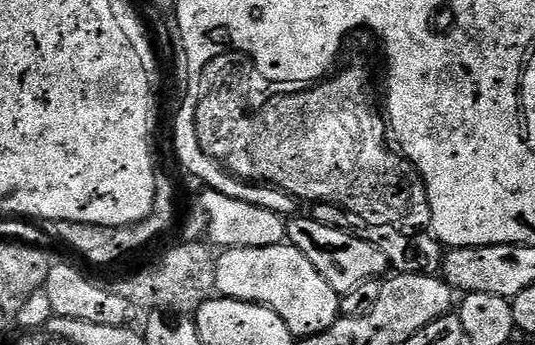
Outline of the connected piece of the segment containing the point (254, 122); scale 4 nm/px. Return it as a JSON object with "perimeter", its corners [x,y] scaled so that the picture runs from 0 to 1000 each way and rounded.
{"perimeter":[[[682,61],[649,78],[647,99],[636,113],[632,162],[643,177],[647,165],[647,191],[639,203],[634,197],[622,217],[581,243],[572,270],[527,281],[497,304],[497,316],[467,339],[467,351],[454,345],[445,362],[430,362],[422,397],[407,397],[393,432],[400,432],[415,467],[426,470],[430,490],[445,490],[445,516],[454,528],[503,530],[559,586],[604,583],[609,594],[634,594],[658,626],[671,629],[684,658],[731,652],[761,670],[794,667],[804,652],[796,522],[733,417],[725,351],[710,313],[708,252],[721,249],[721,212],[710,188],[707,84]]]}

